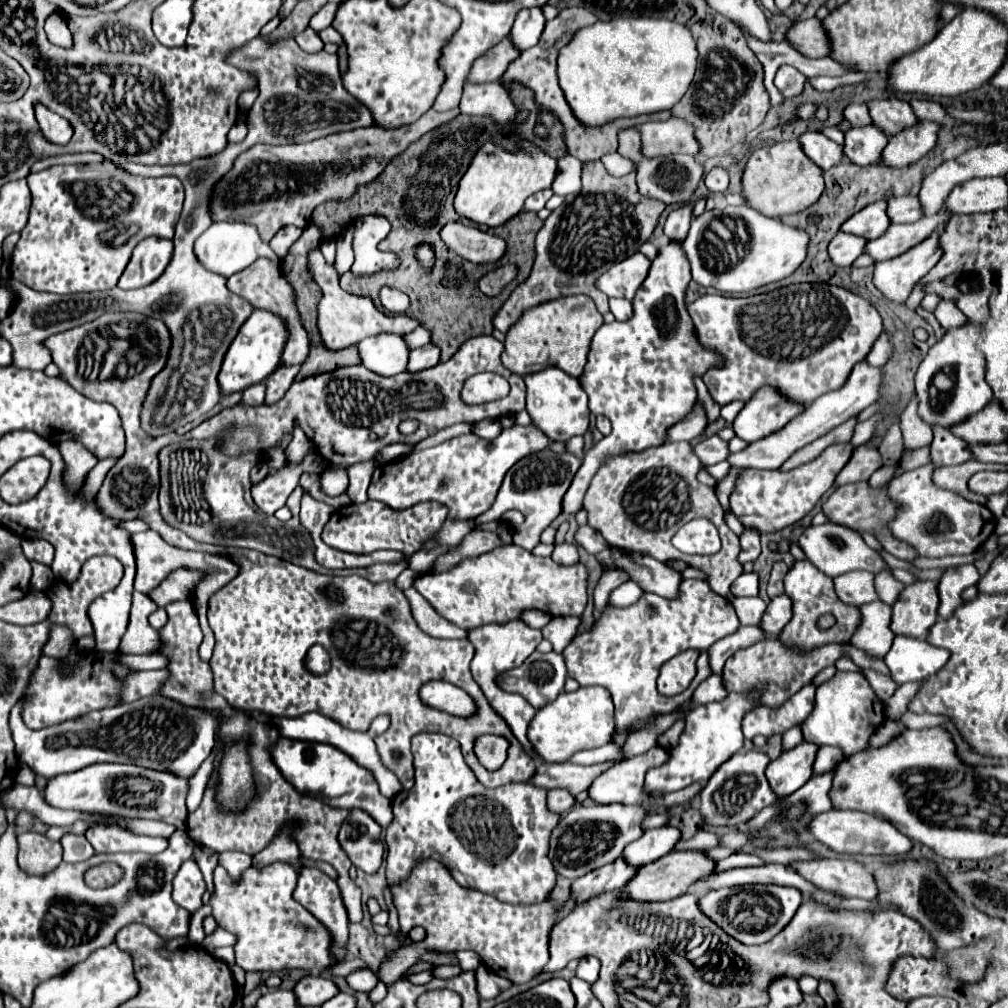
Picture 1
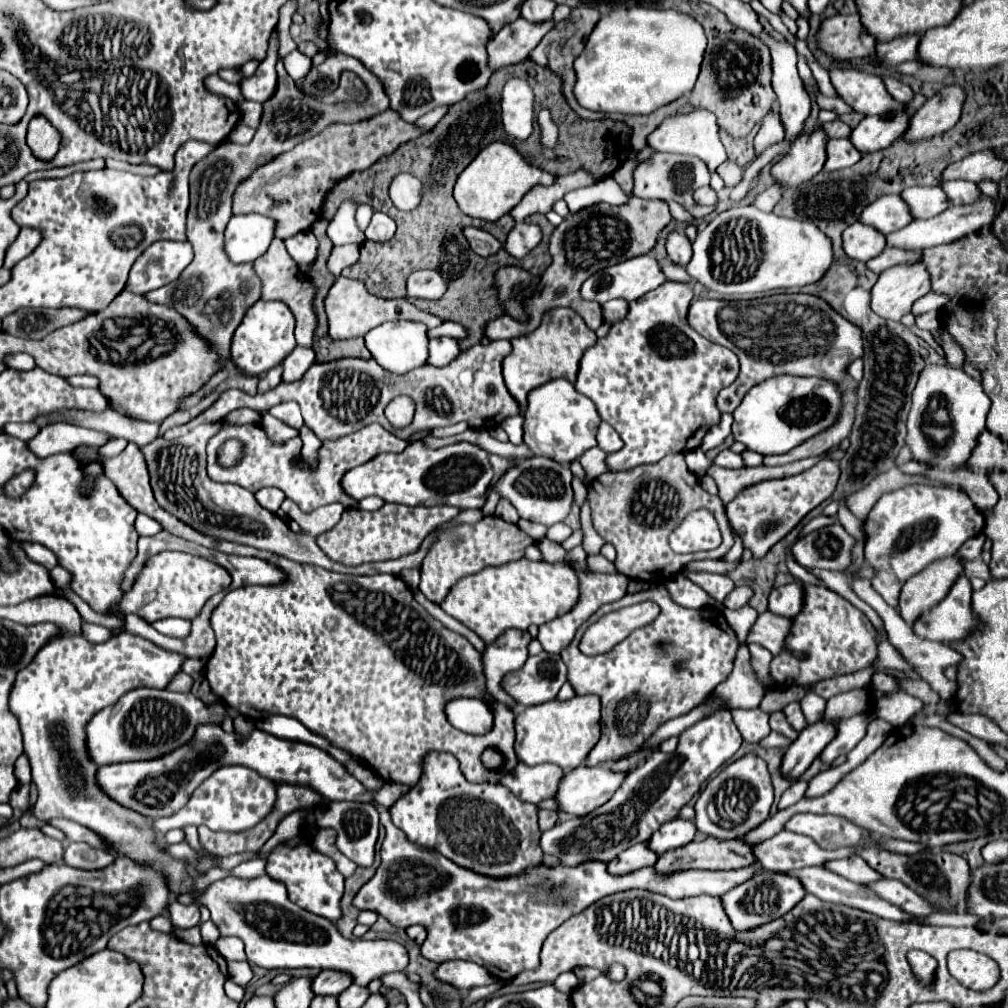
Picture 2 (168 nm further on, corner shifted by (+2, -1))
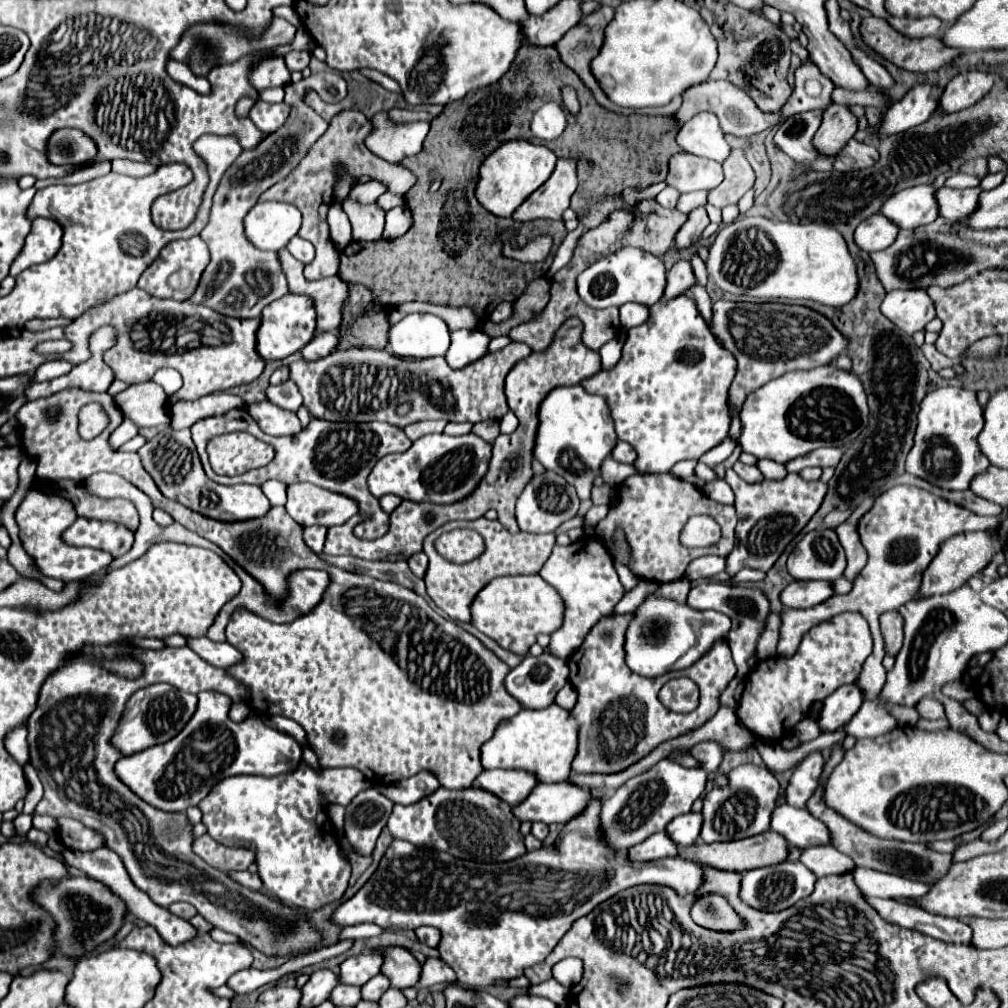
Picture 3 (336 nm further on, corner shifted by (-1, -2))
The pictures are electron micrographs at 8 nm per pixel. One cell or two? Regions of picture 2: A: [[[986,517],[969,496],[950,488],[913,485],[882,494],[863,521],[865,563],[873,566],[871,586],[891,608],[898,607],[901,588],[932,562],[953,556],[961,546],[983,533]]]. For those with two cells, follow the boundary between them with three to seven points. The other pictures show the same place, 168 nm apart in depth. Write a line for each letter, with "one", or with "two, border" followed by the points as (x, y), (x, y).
A: one

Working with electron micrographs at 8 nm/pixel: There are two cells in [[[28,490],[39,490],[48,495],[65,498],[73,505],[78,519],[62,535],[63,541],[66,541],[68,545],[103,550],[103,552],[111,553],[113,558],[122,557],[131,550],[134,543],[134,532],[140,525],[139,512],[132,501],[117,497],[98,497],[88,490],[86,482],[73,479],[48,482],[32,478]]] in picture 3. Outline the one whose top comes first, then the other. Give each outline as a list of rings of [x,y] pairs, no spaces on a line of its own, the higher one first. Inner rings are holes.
[[[32,478],[28,490],[39,490],[48,495],[67,499],[73,505],[78,517],[116,522],[116,524],[126,526],[131,532],[136,532],[140,525],[139,512],[132,501],[93,495],[88,490],[86,482],[73,479],[48,482]]]
[[[78,517],[75,524],[63,532],[62,538],[68,545],[103,550],[113,558],[119,558],[131,550],[134,532],[116,522]]]

